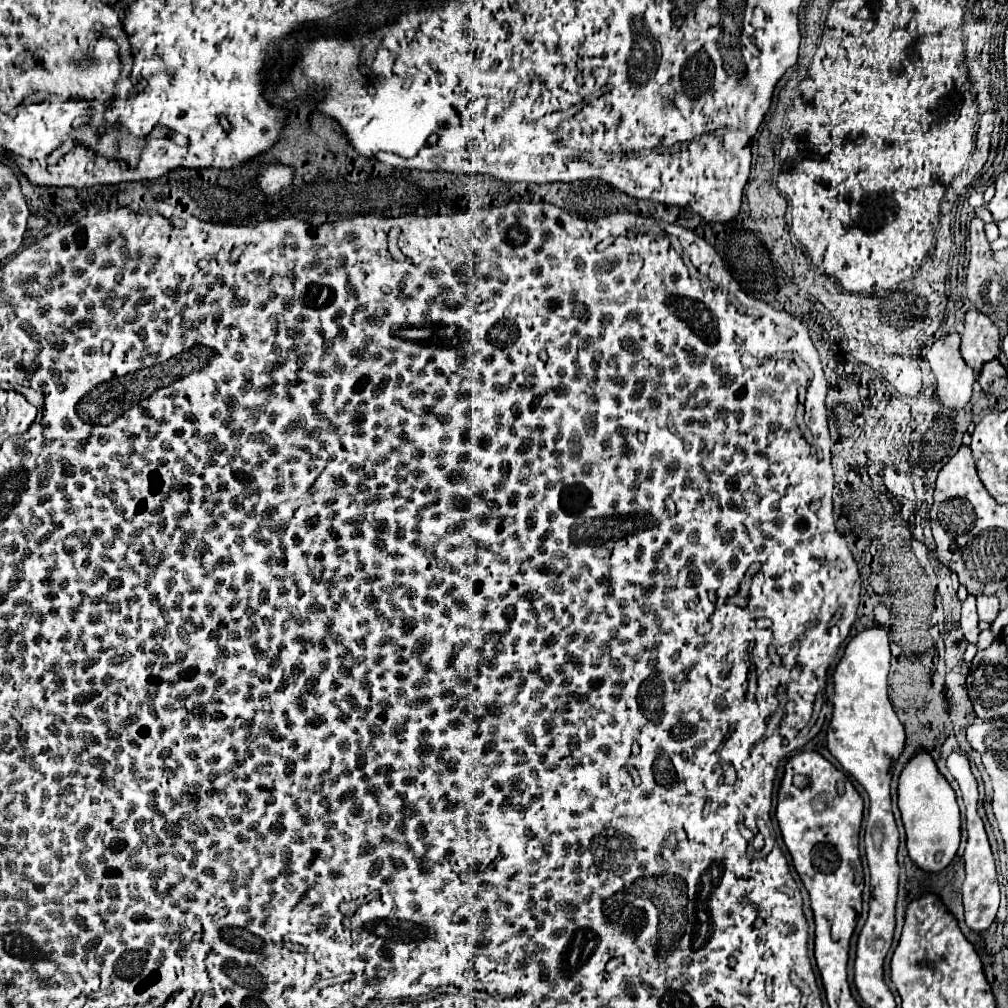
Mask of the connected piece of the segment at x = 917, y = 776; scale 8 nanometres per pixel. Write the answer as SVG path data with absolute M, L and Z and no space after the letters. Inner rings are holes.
M920 749L904 765L898 779L898 809L906 829L906 847L912 861L924 871L944 869L960 845L960 809L956 793L938 771L928 749Z

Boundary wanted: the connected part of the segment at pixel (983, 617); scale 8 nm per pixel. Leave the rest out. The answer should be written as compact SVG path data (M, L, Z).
M978 595L978 617L980 621L992 623L998 615L998 599L994 595Z

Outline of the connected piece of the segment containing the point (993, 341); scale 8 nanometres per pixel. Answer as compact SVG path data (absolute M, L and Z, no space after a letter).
M976 309L966 313L960 353L976 373L980 373L984 363L992 361L1000 353L1000 343L998 327L984 313Z

